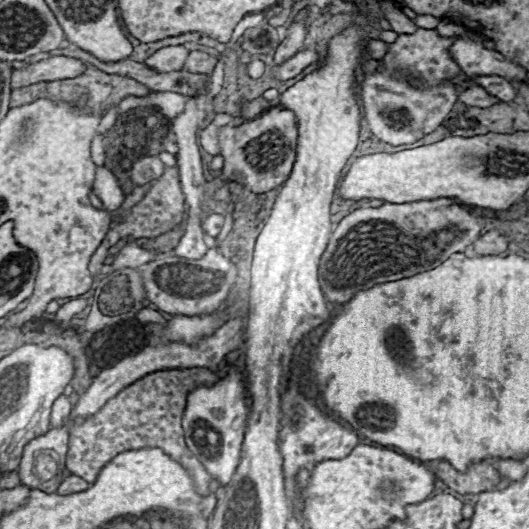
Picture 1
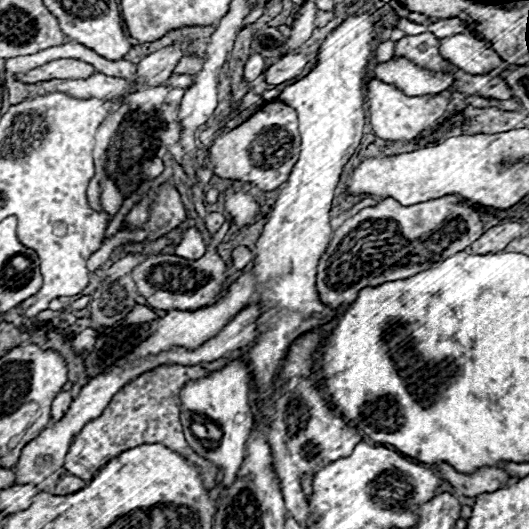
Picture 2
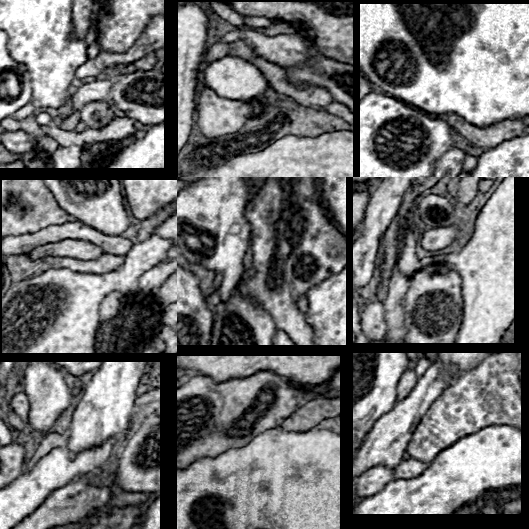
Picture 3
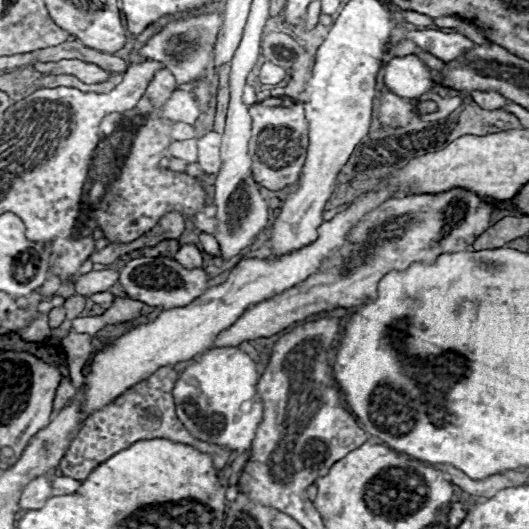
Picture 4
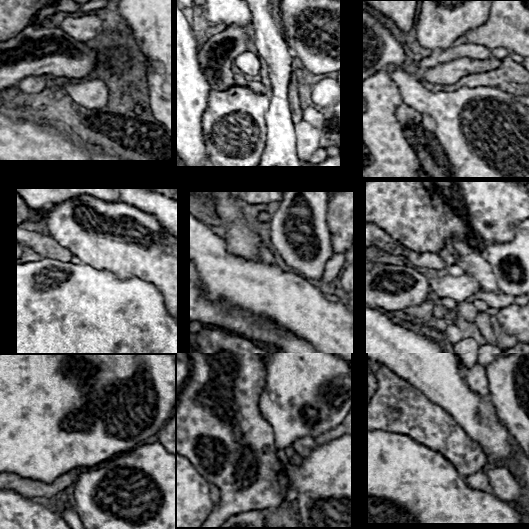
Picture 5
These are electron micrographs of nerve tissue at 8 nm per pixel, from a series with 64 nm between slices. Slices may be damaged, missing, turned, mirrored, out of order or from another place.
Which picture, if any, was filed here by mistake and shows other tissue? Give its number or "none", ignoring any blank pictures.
none

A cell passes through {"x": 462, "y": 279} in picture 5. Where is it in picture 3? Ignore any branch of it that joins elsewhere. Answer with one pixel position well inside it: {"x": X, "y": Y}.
{"x": 94, "y": 92}

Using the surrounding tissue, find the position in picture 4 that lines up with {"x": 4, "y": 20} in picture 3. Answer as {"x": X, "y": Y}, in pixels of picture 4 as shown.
{"x": 17, "y": 205}

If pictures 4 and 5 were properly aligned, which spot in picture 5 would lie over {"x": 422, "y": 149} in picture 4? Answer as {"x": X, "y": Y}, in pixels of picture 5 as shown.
{"x": 101, "y": 132}

